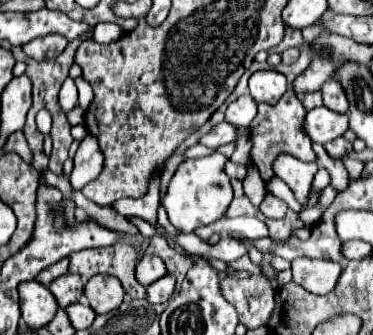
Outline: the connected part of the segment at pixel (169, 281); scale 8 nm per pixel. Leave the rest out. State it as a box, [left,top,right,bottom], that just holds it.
[147,274,175,304]

